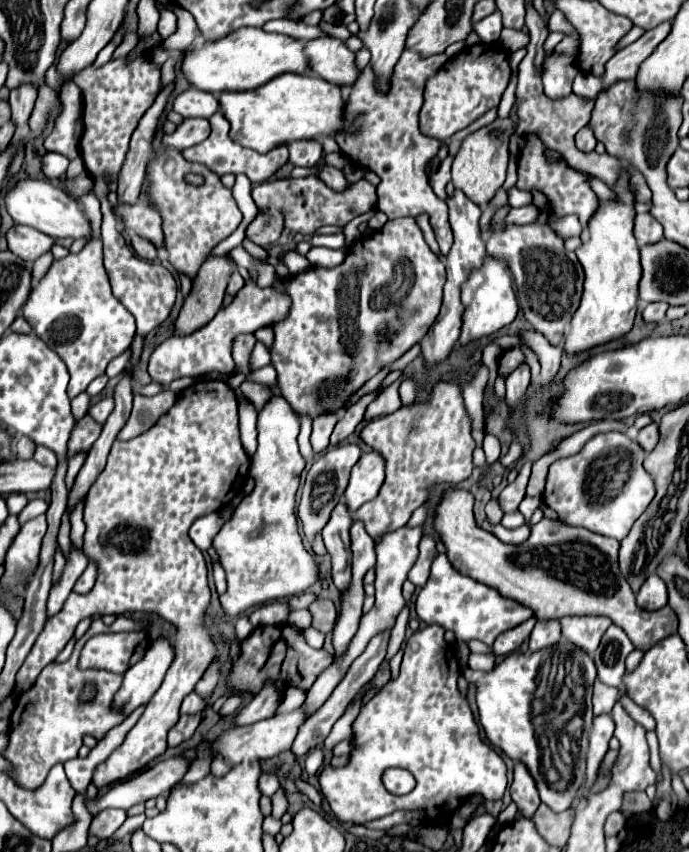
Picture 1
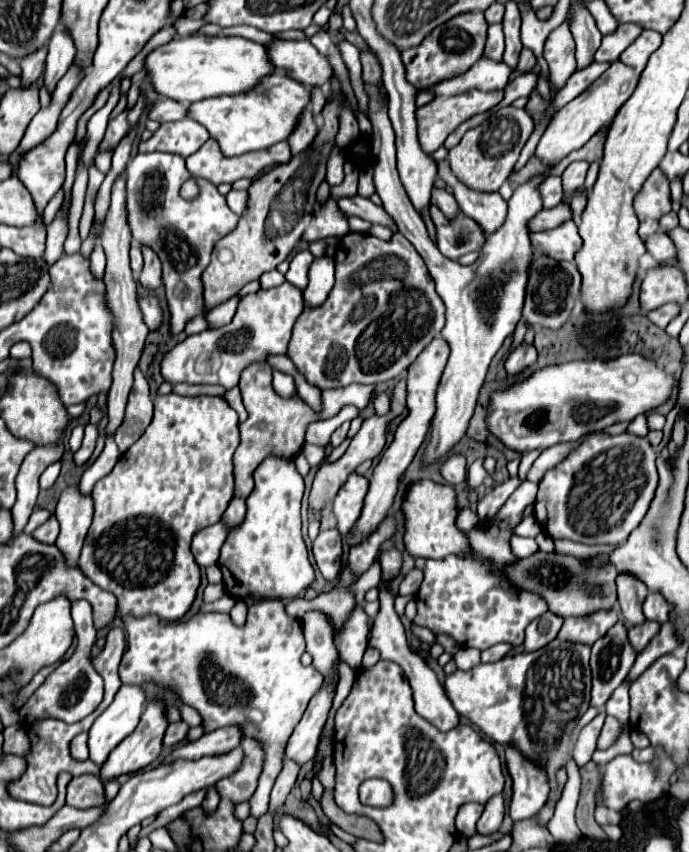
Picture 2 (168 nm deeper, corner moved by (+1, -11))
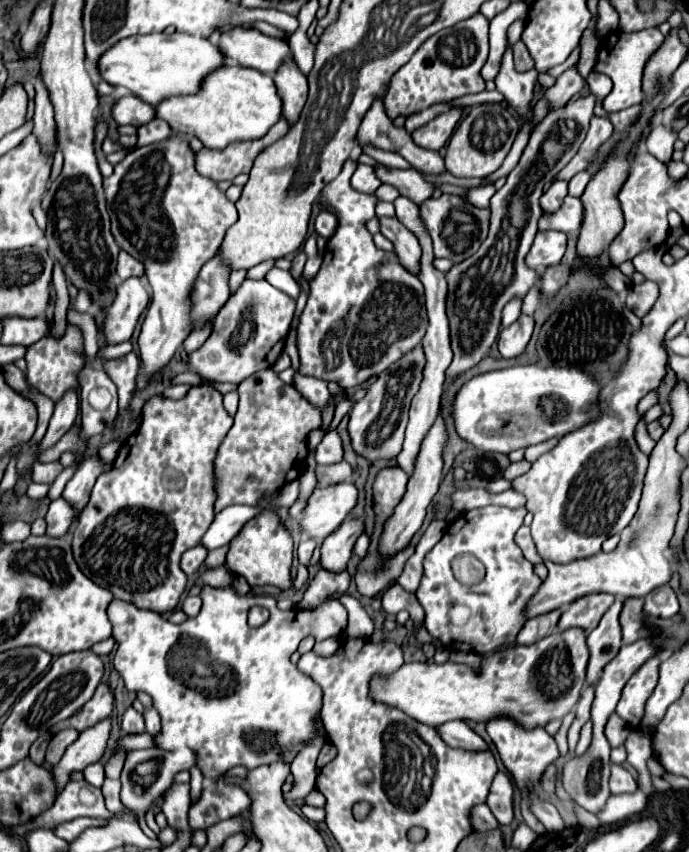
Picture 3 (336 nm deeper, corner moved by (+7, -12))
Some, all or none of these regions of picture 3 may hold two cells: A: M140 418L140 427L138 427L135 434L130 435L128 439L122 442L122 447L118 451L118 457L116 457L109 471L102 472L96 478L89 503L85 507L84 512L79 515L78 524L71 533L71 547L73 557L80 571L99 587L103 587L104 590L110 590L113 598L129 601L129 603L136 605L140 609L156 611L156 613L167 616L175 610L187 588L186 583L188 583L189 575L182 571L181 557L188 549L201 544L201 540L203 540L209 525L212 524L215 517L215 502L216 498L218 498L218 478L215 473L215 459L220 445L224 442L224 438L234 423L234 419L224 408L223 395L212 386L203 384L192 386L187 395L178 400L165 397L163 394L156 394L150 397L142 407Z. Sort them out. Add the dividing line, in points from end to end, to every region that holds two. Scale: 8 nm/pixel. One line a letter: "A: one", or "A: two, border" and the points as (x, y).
A: one

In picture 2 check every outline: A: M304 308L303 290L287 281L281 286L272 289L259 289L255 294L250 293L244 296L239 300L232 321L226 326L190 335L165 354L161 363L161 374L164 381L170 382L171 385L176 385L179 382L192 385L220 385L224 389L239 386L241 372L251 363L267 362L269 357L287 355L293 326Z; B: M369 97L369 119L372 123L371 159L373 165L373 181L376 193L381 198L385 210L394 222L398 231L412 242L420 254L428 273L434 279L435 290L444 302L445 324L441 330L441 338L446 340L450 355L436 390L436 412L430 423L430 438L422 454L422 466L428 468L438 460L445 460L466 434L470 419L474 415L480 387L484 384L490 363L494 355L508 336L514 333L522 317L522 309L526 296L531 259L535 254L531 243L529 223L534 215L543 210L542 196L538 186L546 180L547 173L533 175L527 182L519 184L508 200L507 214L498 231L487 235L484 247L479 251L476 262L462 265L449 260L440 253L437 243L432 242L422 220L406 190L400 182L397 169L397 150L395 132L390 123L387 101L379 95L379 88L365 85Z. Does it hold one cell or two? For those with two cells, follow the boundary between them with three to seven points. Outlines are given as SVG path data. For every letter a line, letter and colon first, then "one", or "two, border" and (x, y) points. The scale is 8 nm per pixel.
A: one
B: one

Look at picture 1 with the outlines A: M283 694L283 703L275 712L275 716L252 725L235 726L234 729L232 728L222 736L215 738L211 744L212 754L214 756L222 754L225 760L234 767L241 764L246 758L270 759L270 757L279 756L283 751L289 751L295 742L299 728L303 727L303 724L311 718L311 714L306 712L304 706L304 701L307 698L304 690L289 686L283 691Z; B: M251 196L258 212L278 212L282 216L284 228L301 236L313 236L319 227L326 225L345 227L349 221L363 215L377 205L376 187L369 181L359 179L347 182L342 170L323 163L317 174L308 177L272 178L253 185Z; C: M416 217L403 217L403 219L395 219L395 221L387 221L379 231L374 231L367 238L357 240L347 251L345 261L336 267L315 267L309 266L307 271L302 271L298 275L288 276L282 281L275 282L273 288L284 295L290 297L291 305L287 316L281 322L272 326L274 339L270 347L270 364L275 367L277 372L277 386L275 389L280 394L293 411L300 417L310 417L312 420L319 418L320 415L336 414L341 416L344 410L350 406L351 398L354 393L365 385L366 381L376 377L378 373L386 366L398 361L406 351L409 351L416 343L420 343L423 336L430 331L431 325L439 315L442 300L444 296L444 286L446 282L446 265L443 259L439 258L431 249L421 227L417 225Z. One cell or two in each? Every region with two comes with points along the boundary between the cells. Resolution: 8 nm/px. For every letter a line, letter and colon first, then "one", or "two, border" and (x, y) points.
A: two, border (303, 705), (289, 711), (275, 715)
B: two, border (316, 176), (335, 190), (343, 190), (348, 182)
C: one

